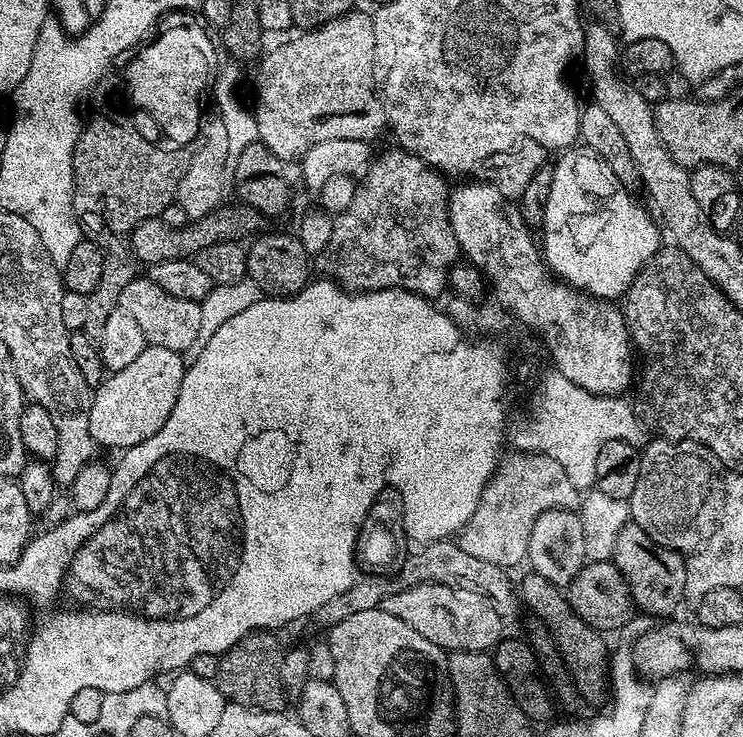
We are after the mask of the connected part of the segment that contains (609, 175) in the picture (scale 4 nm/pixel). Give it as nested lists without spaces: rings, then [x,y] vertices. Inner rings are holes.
[[[591,150],[576,151],[565,151],[561,155],[564,157],[554,164],[553,186],[550,188],[549,201],[545,204],[545,218],[542,225],[544,263],[565,285],[579,288],[580,291],[598,296],[601,300],[615,301],[623,297],[628,287],[636,281],[638,273],[660,251],[662,228],[654,219],[653,213],[647,207],[644,209],[628,193],[631,191],[615,177],[614,171],[610,170],[610,166],[604,160]]]

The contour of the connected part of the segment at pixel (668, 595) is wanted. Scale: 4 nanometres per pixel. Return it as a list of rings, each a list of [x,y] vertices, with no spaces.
[[[631,522],[622,526],[611,561],[624,575],[632,595],[632,603],[639,611],[641,608],[652,616],[668,616],[682,604],[686,586],[685,557],[669,548],[659,548],[650,538],[650,534],[642,530],[642,526]]]

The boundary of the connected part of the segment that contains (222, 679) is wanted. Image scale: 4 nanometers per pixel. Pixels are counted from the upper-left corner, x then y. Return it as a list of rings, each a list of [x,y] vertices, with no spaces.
[[[268,630],[250,632],[220,656],[214,683],[225,701],[267,712],[279,712],[285,707],[286,695],[281,677],[285,649],[280,648],[279,642],[272,636],[275,635]]]

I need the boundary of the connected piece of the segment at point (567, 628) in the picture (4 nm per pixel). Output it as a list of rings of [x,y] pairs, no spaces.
[[[534,571],[527,573],[521,584],[518,584],[519,599],[532,611],[531,615],[546,625],[562,658],[566,662],[568,672],[576,684],[576,691],[581,697],[588,700],[600,700],[609,695],[609,659],[610,645],[604,640],[605,637],[591,628],[579,614],[573,610],[567,595],[562,591],[561,585],[552,584],[542,574]]]

